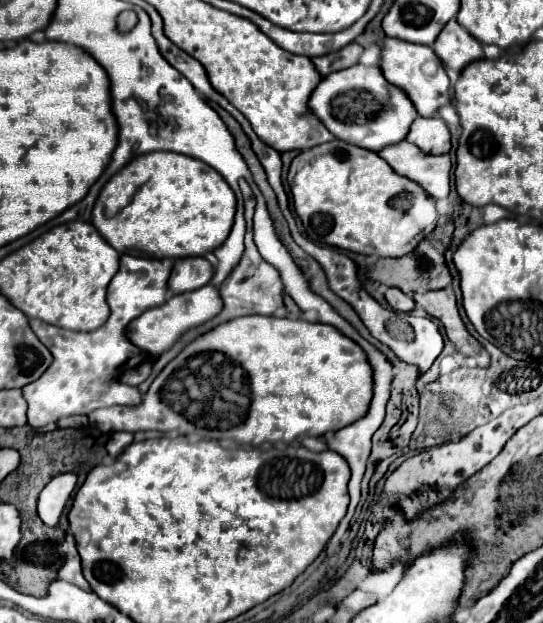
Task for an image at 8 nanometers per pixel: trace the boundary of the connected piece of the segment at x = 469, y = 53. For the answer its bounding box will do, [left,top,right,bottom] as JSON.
[434,20,484,72]

